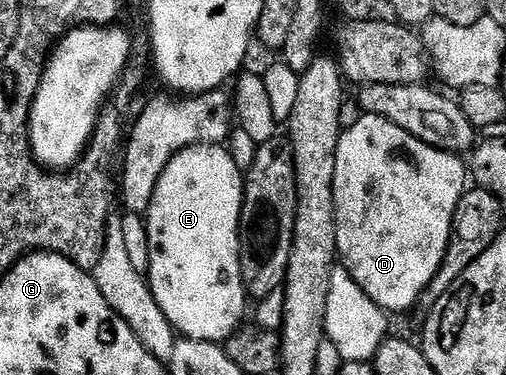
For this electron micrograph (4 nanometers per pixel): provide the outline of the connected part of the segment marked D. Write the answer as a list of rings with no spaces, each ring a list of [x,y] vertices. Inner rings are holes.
[[[370,113],[359,117],[360,119],[355,125],[350,125],[347,129],[345,126],[341,130],[340,136],[334,146],[332,168],[328,174],[330,199],[334,214],[334,247],[337,260],[340,262],[341,268],[346,270],[347,275],[367,293],[368,299],[374,301],[387,314],[393,315],[393,313],[400,313],[408,308],[417,299],[422,288],[437,273],[438,264],[441,263],[446,253],[448,241],[452,239],[454,211],[457,209],[458,201],[467,188],[468,169],[461,156],[447,153],[445,149],[437,149],[420,139],[416,139],[411,133],[404,131],[396,123],[392,123],[388,119]]]

